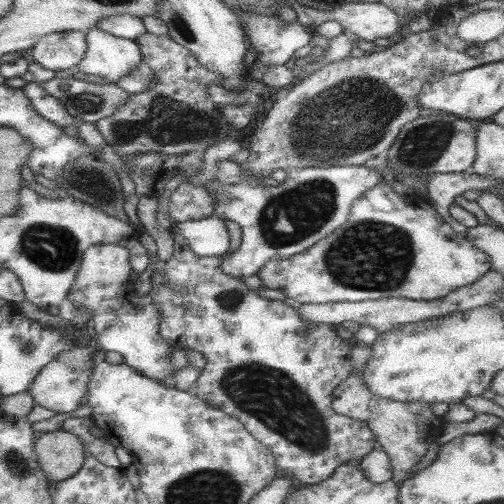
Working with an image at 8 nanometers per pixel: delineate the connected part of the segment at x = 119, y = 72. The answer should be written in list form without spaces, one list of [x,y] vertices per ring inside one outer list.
[[[91,28],[85,31],[85,42],[85,52],[73,67],[74,71],[103,78],[107,83],[117,82],[142,61],[134,40]]]

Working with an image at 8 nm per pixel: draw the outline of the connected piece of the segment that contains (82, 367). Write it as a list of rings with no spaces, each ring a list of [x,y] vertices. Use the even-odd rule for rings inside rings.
[[[74,346],[71,350],[64,351],[60,357],[56,357],[35,375],[31,380],[30,396],[33,404],[47,408],[51,412],[71,412],[79,406],[86,404],[87,382],[89,382],[89,374],[91,367],[94,366],[92,360],[96,349],[91,350],[89,346]]]

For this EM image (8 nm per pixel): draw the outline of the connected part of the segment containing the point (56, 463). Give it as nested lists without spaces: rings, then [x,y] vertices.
[[[63,429],[41,433],[34,439],[33,450],[47,481],[54,483],[75,475],[83,463],[81,439]]]

